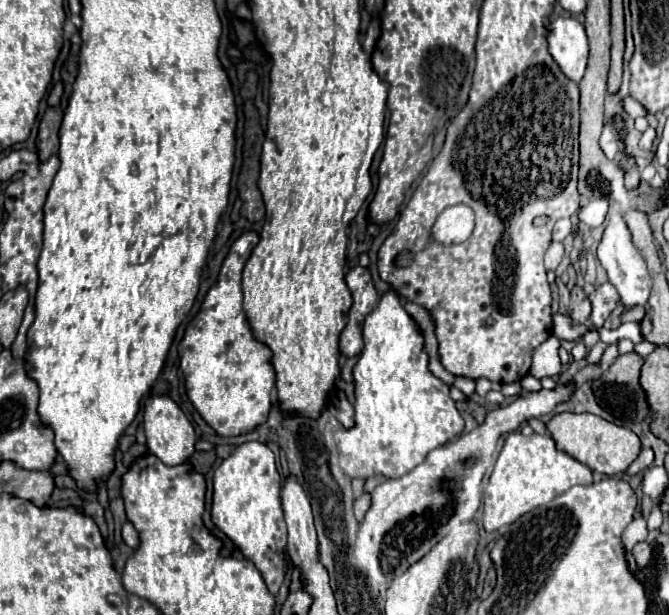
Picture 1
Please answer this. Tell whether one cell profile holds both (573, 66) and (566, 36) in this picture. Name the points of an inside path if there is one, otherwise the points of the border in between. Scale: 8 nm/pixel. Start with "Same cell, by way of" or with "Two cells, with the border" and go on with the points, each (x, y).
Same cell, by way of (571, 51)

